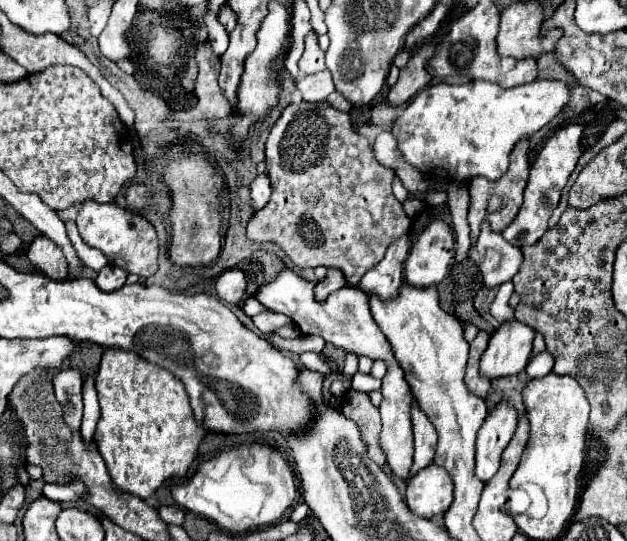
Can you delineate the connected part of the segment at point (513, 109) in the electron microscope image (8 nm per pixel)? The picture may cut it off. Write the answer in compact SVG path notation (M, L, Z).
M470 81L466 85L438 83L420 91L402 111L392 125L392 135L398 141L398 151L408 165L420 173L434 177L454 177L454 181L470 181L474 177L486 177L488 181L500 179L508 169L508 157L514 145L538 133L548 121L552 121L568 103L570 91L562 81L532 81L518 87L502 89L490 81Z

